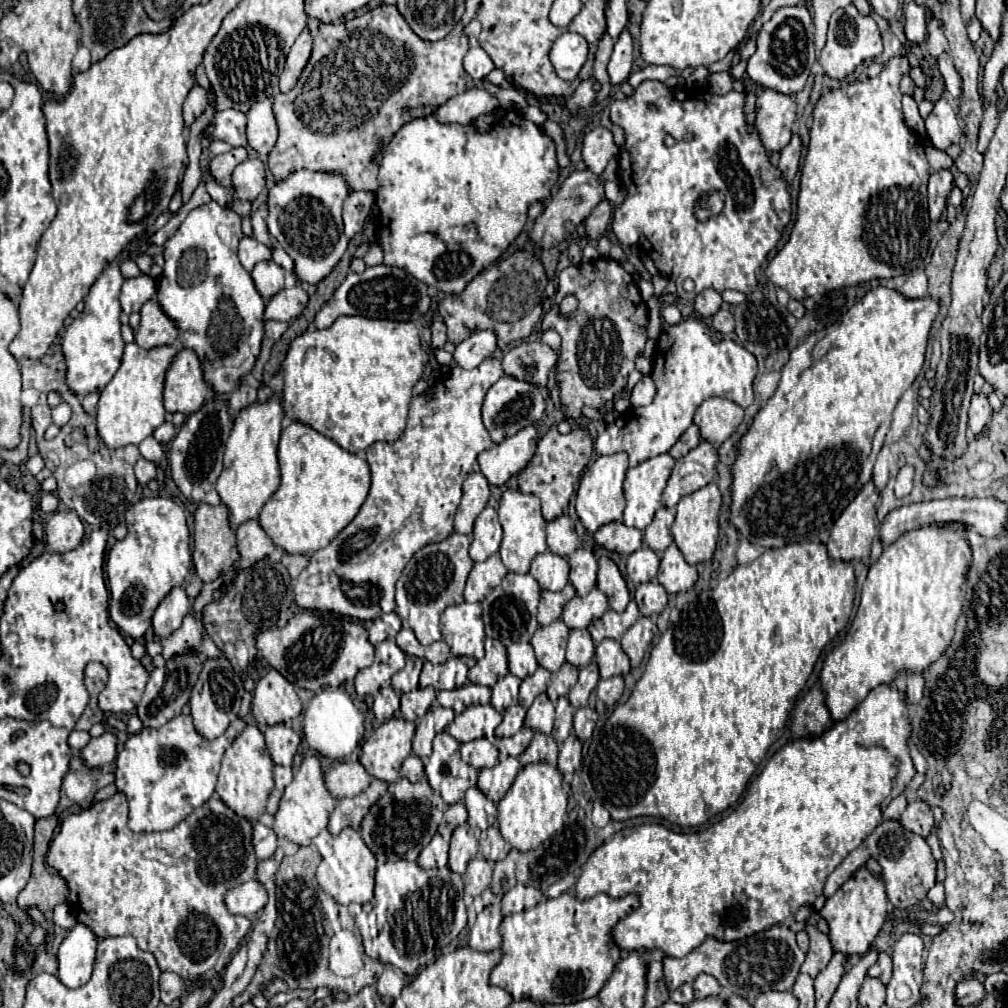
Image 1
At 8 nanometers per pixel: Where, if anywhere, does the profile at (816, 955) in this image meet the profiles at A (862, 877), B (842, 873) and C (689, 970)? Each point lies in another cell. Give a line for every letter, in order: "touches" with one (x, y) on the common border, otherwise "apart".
A: touches (830, 942)
B: apart
C: touches (802, 963)

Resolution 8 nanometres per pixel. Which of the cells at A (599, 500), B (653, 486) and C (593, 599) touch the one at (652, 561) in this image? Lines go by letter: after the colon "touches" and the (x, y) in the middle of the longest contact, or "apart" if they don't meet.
A: apart
B: apart
C: apart

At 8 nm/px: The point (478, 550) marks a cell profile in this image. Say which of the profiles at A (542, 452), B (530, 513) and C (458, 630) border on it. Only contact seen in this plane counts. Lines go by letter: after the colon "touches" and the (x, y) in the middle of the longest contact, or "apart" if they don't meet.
A: apart
B: touches (501, 528)
C: apart

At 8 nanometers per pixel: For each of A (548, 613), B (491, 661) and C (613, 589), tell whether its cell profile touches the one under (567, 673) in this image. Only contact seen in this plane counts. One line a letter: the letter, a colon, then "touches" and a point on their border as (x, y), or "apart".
A: apart
B: apart
C: apart

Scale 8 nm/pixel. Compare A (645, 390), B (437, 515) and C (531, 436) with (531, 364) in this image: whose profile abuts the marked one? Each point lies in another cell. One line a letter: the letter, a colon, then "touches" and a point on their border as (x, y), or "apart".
A: apart
B: touches (501, 366)
C: apart

